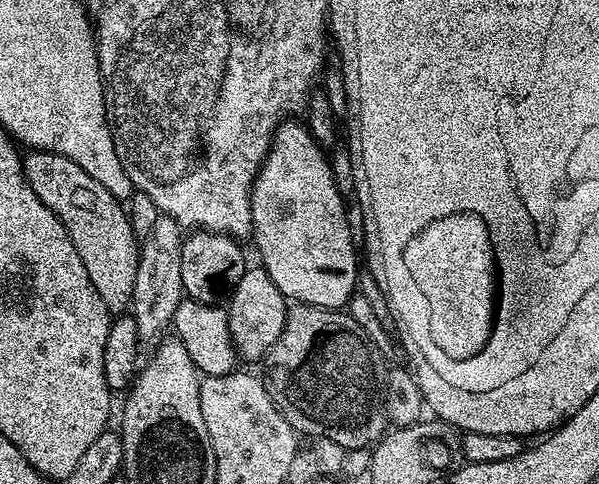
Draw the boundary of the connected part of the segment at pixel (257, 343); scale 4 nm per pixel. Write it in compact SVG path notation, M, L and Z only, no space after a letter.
M251 266L245 270L244 277L233 289L227 303L229 303L227 305L229 333L238 357L242 361L264 361L265 357L269 355L271 346L282 333L286 322L289 304L285 296L275 286L275 282L271 281L271 276L267 274L265 268Z

